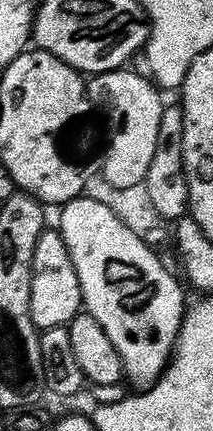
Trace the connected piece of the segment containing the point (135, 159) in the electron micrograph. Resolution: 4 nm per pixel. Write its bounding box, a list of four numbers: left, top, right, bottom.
[86,68,164,189]

